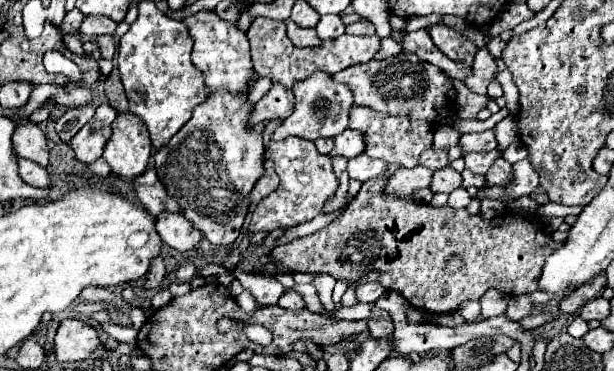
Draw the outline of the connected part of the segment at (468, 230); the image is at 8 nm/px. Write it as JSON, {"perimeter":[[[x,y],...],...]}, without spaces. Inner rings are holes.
{"perimeter":[[[389,175],[365,181],[357,197],[353,197],[353,201],[349,203],[349,209],[339,219],[335,219],[329,227],[313,235],[275,247],[271,251],[271,259],[275,263],[281,263],[283,269],[289,273],[297,273],[297,269],[307,269],[299,273],[329,273],[335,279],[347,279],[349,283],[357,281],[361,271],[367,267],[379,269],[379,283],[385,289],[399,291],[413,307],[431,313],[455,311],[463,301],[480,300],[481,295],[491,287],[509,295],[523,295],[539,289],[537,281],[541,275],[541,265],[545,263],[545,257],[553,253],[555,247],[559,247],[559,243],[555,243],[543,231],[543,225],[537,217],[513,217],[513,213],[505,211],[499,217],[485,221],[481,215],[471,217],[465,209],[455,211],[449,205],[431,207],[415,199],[387,197],[383,195],[387,177]],[[451,253],[457,253],[465,259],[465,269],[461,269],[455,275],[445,275],[443,263]]]}

